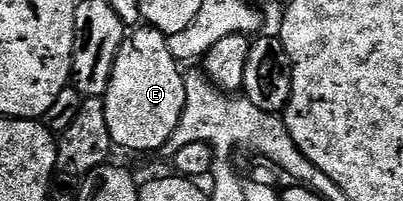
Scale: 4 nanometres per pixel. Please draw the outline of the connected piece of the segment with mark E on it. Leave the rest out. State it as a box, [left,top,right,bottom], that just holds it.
[103,26,186,152]

